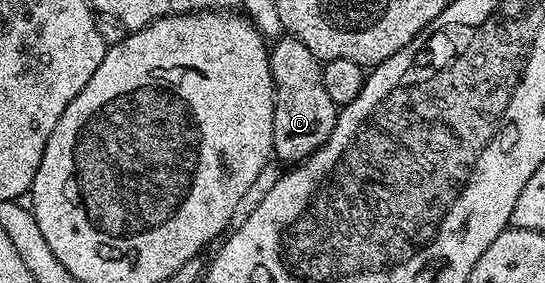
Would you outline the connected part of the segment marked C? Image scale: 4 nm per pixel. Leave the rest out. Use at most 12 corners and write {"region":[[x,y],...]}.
{"region":[[289,33],[269,48],[273,158],[326,144],[340,107],[323,64]]}

